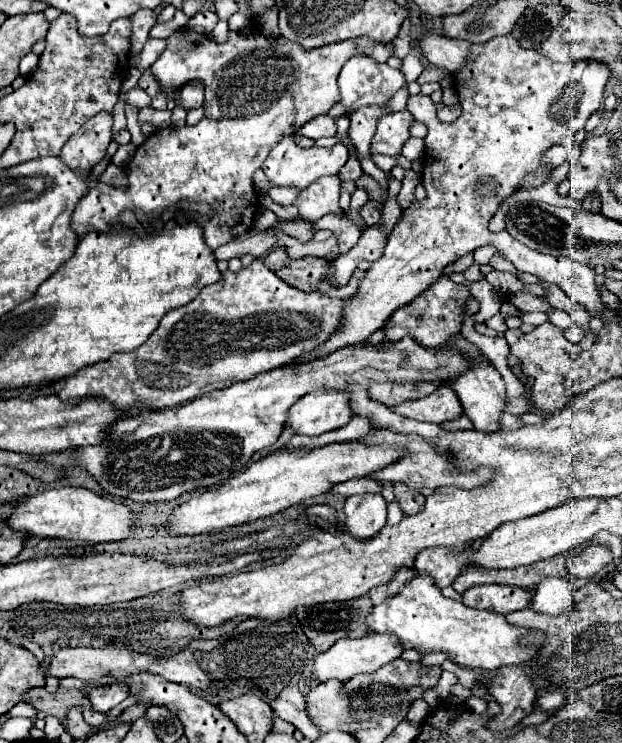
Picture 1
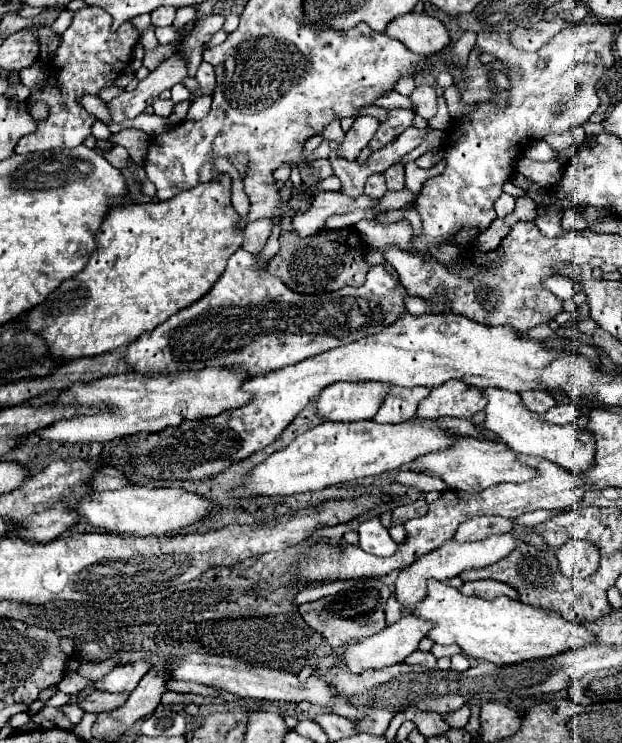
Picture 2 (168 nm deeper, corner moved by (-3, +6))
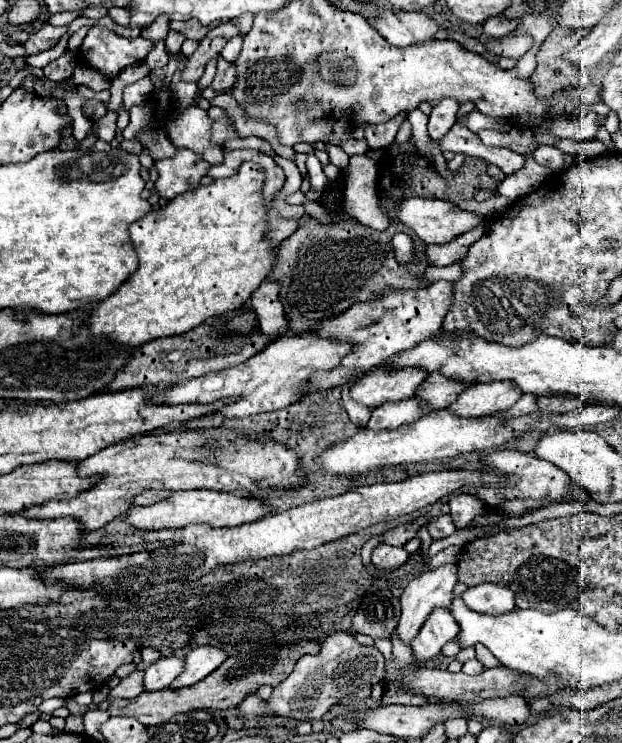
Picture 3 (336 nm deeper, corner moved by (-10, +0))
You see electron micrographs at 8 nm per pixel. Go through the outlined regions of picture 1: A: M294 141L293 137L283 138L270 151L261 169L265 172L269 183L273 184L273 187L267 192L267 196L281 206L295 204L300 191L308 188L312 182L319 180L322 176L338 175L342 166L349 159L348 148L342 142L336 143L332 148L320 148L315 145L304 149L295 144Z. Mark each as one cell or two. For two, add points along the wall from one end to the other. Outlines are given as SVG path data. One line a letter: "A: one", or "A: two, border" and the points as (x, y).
A: two, border (273, 186), (289, 185), (301, 189)

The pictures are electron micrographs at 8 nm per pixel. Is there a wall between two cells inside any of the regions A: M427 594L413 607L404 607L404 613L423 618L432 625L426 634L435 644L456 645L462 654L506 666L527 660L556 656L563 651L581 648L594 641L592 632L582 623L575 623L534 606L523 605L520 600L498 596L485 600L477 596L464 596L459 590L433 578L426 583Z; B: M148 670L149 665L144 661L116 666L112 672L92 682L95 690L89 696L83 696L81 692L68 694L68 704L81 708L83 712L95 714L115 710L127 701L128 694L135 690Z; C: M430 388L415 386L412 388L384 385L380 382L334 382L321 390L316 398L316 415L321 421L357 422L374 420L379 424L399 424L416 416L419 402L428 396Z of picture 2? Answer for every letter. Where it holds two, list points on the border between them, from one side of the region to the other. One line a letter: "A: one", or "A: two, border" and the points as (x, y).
A: one
B: two, border (95, 689), (111, 692), (127, 694)
C: two, border (389, 386), (379, 402), (378, 410), (372, 418)

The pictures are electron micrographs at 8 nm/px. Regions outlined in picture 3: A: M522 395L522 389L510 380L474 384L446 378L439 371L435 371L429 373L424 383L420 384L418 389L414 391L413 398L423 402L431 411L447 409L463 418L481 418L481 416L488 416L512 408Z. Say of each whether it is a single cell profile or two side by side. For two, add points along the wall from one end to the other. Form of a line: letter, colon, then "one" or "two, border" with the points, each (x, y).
A: two, border (471, 383), (458, 396), (447, 409)

